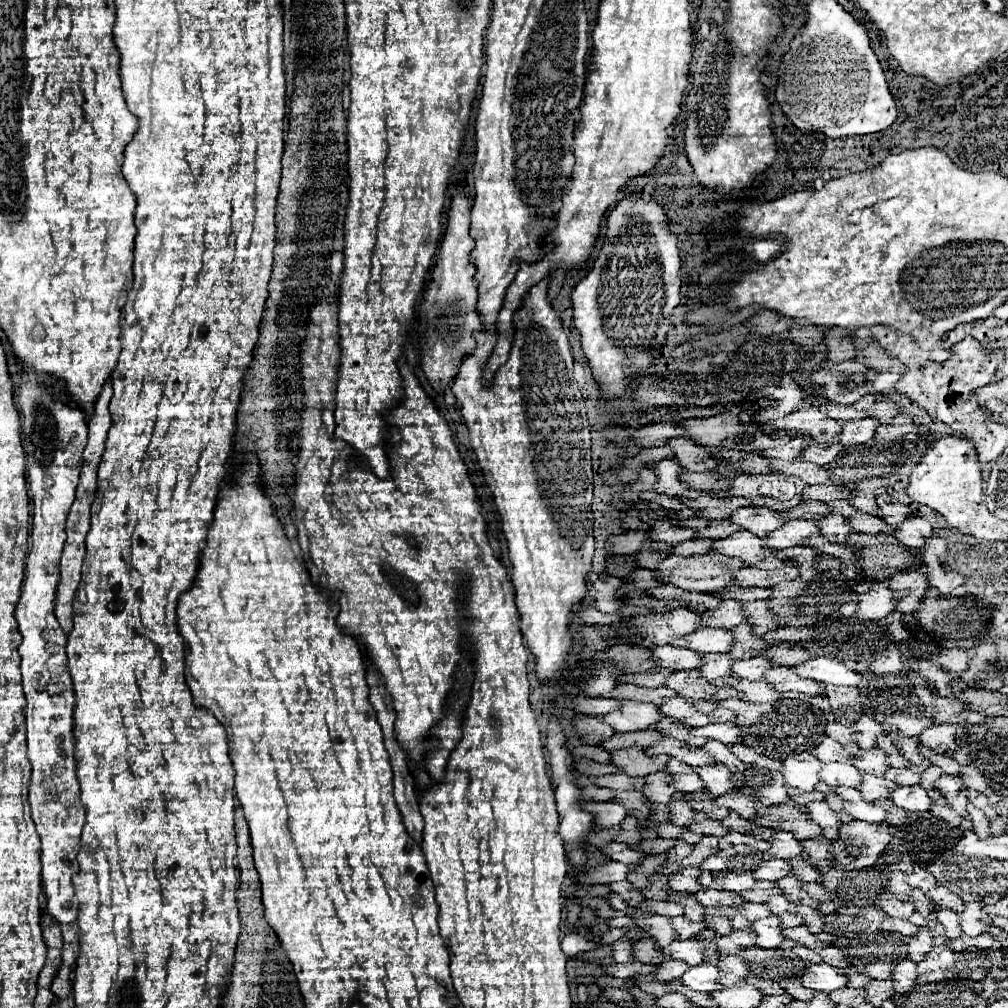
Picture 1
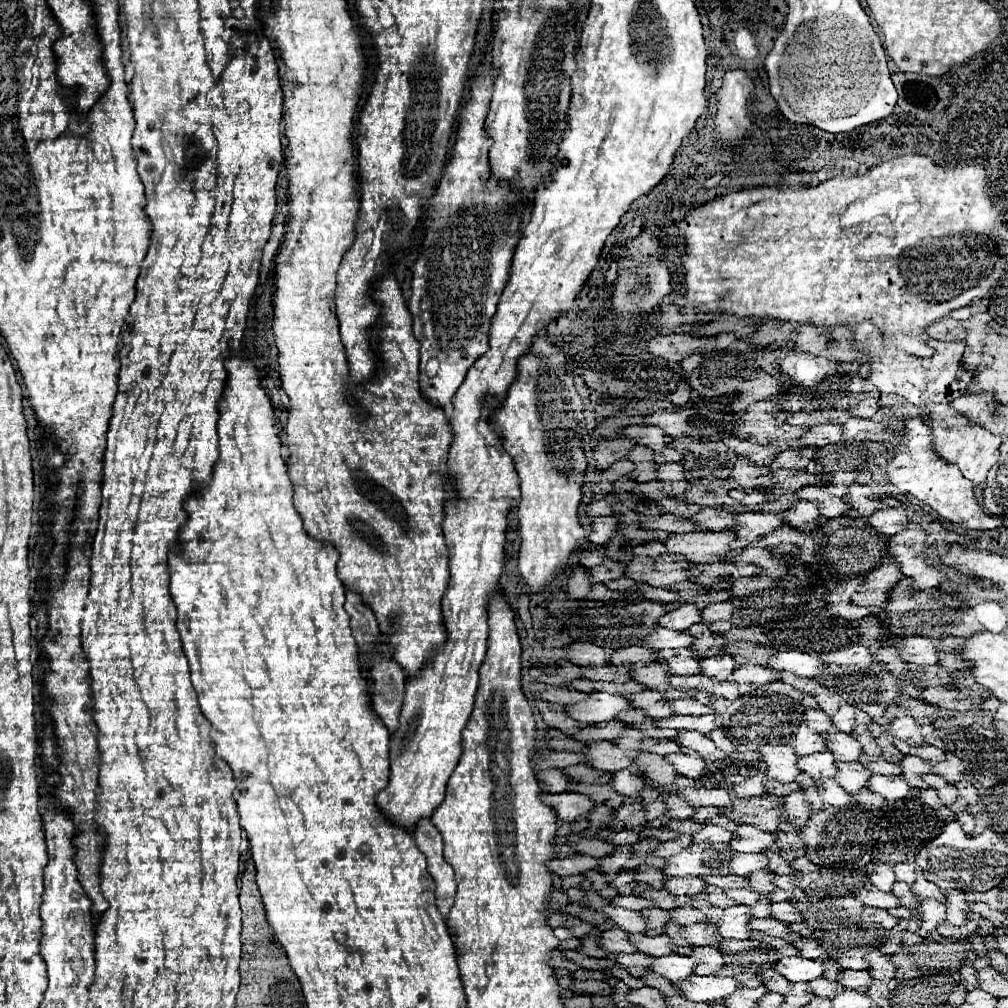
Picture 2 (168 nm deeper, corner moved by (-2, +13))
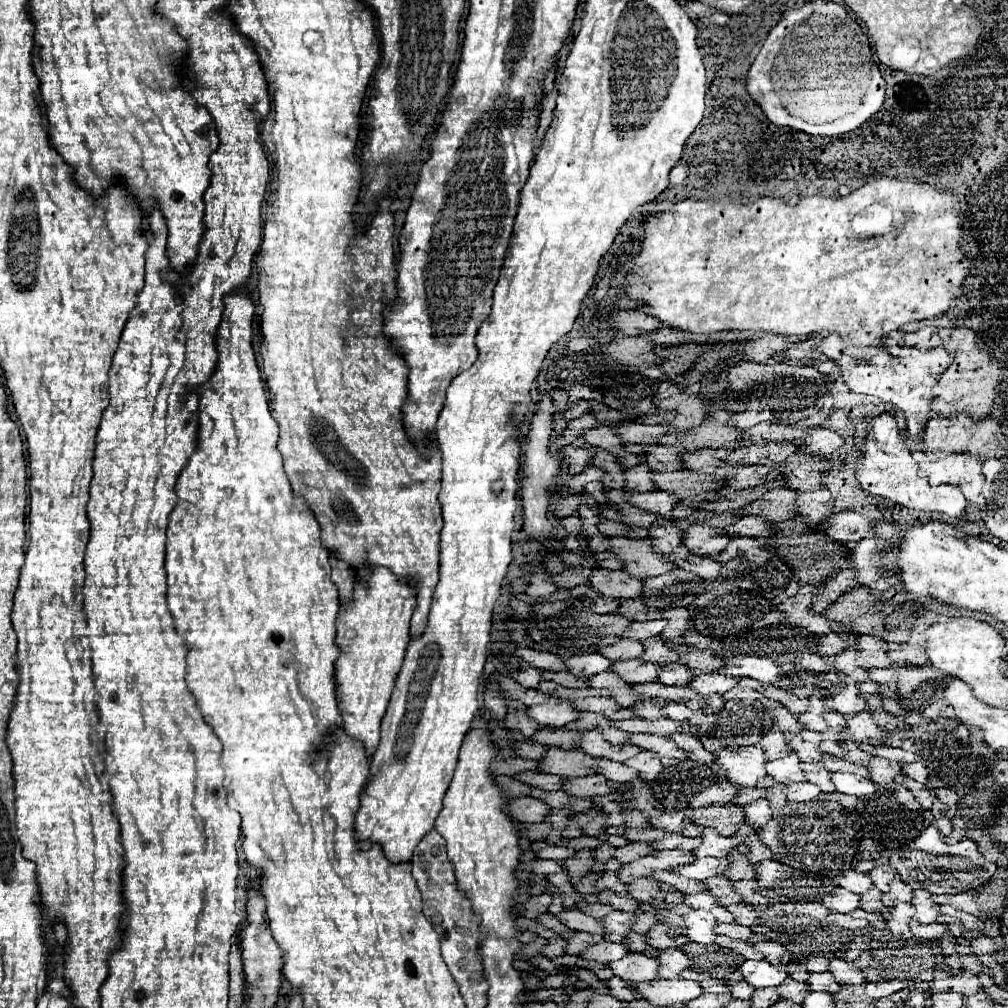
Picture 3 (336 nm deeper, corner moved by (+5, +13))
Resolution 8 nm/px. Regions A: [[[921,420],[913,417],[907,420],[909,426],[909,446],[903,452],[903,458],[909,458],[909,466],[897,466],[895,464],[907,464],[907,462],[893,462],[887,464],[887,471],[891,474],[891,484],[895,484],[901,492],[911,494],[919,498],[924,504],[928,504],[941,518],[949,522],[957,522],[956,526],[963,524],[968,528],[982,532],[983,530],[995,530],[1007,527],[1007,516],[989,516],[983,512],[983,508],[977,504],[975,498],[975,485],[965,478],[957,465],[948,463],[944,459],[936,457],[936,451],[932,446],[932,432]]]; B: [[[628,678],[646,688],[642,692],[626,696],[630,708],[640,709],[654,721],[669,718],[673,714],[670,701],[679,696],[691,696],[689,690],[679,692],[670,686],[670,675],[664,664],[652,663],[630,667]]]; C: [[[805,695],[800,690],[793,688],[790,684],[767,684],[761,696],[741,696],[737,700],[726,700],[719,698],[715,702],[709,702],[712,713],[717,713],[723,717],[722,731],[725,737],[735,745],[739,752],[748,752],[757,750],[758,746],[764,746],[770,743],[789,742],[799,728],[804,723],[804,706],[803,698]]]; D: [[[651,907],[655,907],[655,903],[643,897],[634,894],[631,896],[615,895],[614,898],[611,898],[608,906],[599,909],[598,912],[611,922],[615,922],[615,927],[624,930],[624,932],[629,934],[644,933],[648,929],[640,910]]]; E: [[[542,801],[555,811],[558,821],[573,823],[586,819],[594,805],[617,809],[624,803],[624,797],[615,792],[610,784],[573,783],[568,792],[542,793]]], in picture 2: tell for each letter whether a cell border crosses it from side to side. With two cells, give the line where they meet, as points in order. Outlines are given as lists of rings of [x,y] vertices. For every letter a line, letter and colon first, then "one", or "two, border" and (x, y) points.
A: one
B: two, border (646, 689), (656, 690), (669, 701)
C: one
D: two, border (609, 905), (624, 907), (639, 912)
E: two, border (568, 792), (582, 793), (594, 804)

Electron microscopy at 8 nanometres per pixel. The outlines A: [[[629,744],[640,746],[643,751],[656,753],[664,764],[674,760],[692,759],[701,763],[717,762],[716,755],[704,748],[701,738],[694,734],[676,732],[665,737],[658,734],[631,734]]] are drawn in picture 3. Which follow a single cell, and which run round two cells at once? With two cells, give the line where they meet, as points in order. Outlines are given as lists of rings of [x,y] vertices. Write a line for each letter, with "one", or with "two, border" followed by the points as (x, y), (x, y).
A: two, border (669, 738), (680, 748), (688, 758)

